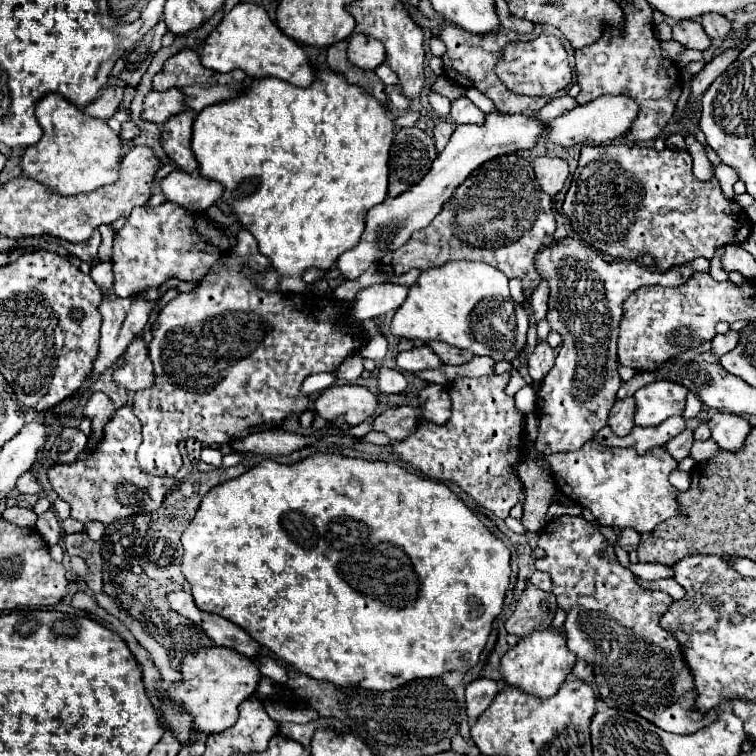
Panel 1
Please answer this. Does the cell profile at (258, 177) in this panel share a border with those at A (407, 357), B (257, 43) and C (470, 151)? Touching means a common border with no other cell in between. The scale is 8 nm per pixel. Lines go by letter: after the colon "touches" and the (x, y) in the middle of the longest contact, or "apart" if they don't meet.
A: apart
B: touches (286, 81)
C: touches (362, 231)

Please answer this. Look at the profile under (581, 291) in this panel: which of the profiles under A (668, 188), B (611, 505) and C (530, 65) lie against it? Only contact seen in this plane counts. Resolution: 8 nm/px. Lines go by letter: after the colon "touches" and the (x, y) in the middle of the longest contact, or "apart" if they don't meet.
A: touches (693, 260)
B: touches (568, 451)
C: apart

